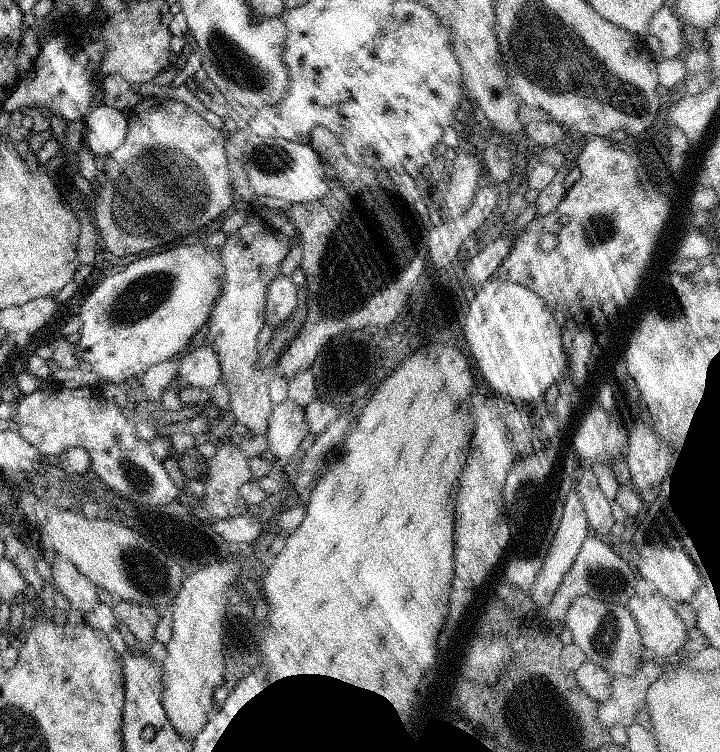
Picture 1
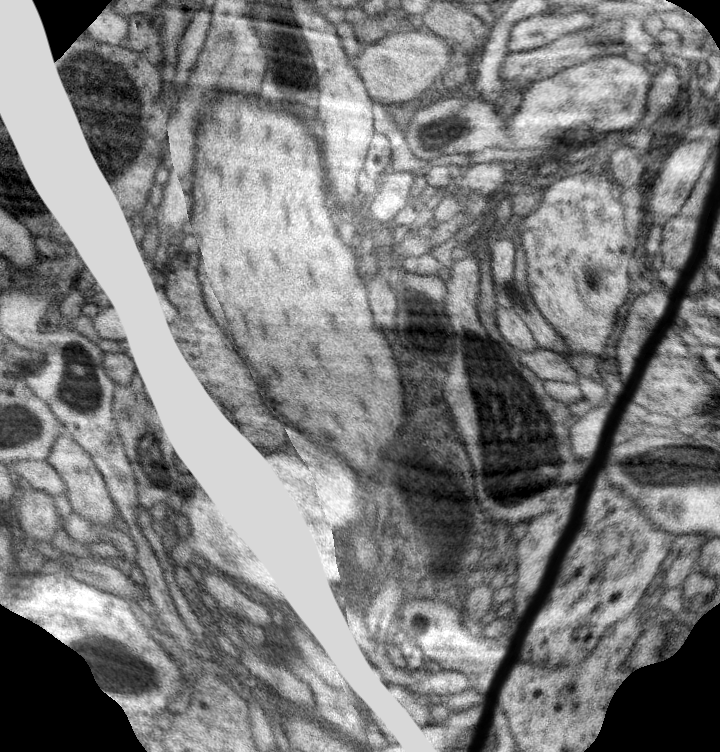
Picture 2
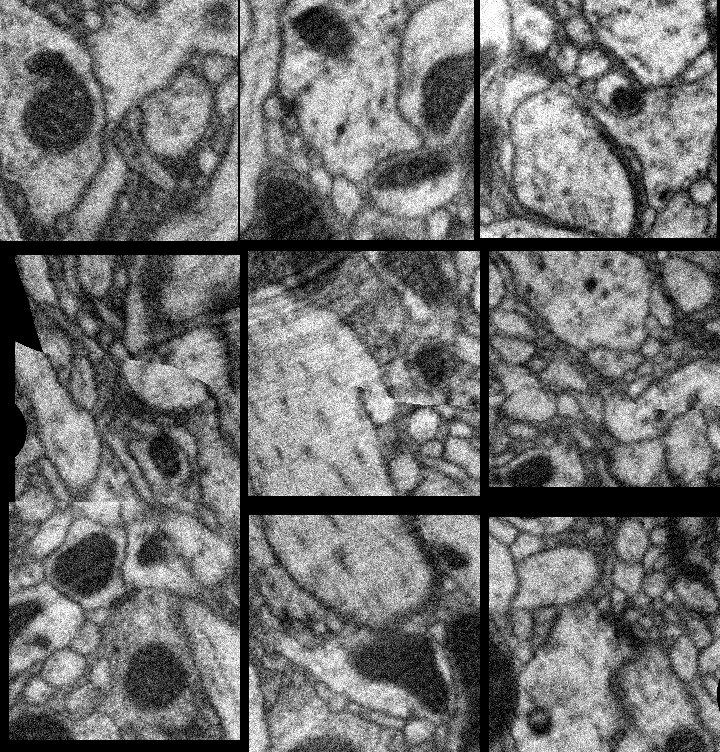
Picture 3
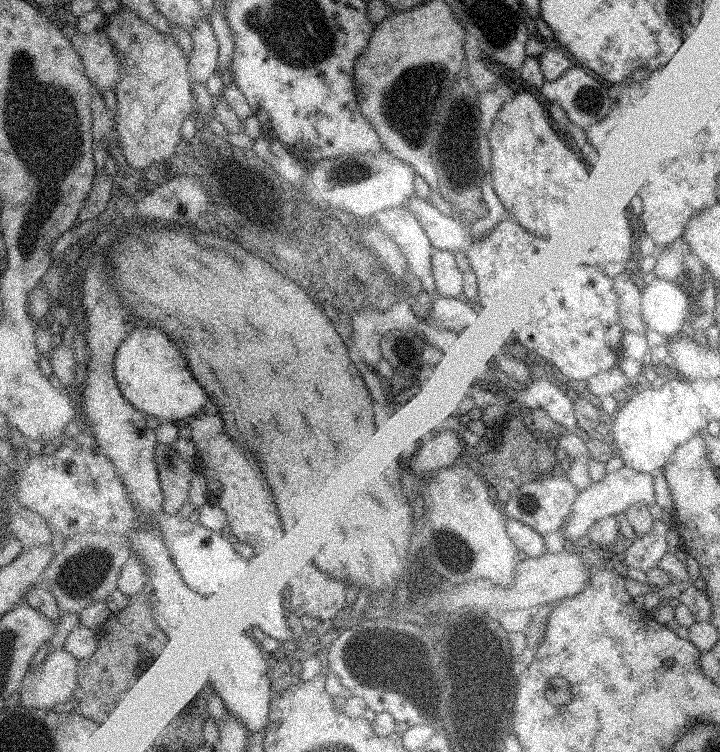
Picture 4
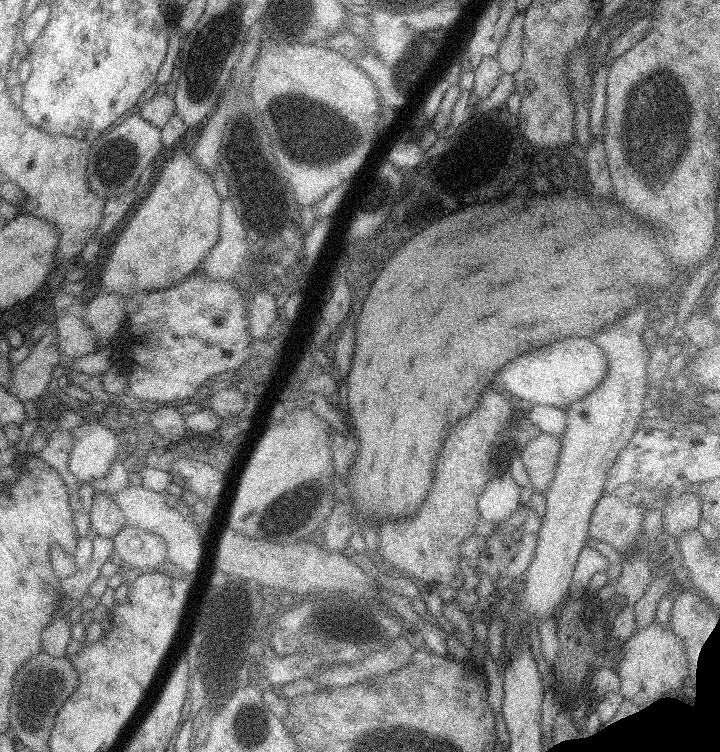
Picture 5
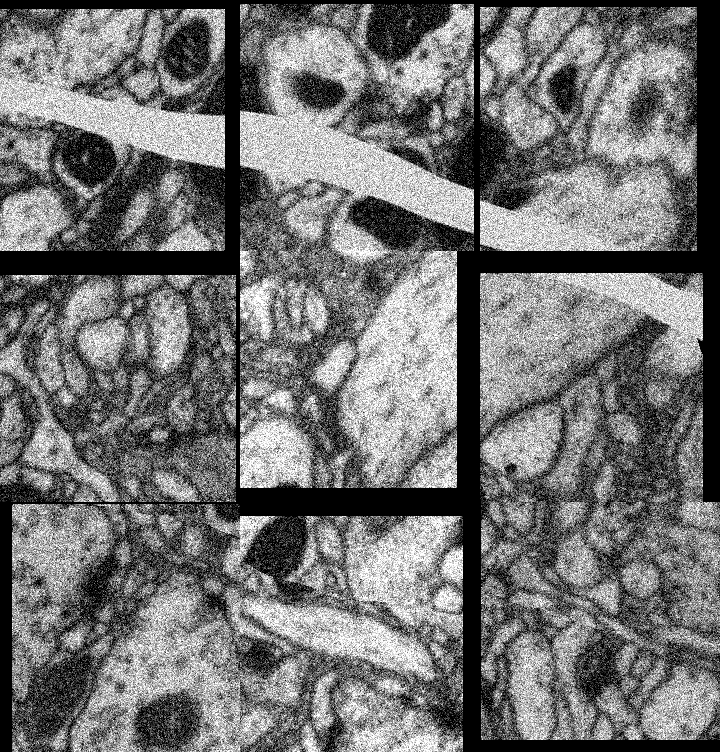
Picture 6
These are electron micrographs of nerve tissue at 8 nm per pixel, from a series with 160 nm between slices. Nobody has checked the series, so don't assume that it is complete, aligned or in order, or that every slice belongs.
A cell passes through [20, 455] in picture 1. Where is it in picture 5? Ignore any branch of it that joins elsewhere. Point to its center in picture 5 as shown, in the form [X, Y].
[146, 512]

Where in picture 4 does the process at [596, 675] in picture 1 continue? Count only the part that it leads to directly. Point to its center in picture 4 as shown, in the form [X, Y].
[53, 684]

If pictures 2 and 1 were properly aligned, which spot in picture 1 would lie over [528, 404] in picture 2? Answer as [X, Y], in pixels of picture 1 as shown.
[341, 253]

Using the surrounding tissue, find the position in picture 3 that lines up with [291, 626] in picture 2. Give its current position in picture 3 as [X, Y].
[181, 304]

